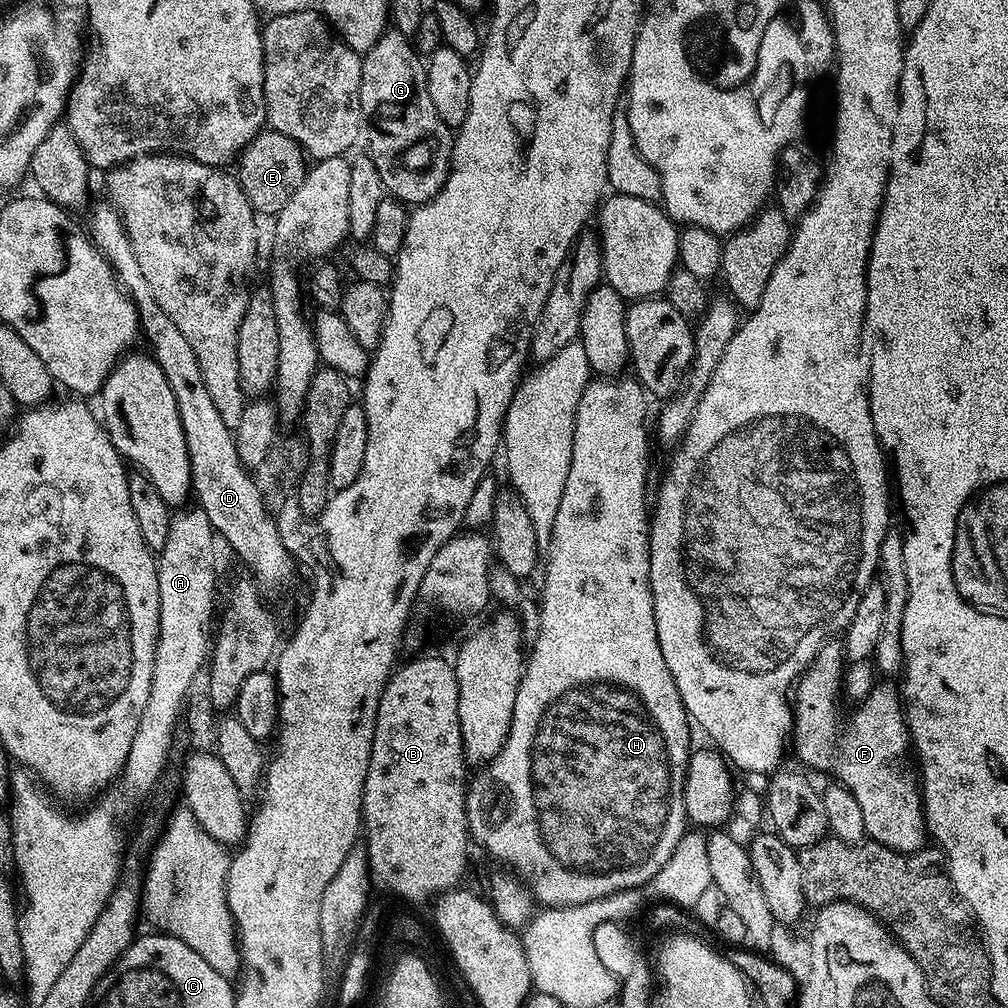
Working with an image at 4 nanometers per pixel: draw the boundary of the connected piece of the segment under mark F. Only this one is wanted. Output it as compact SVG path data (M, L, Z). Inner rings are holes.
M833 638L818 650L818 654L808 664L808 669L801 674L799 680L794 685L794 711L792 714L792 734L790 737L791 751L796 751L796 756L808 768L821 768L822 771L836 772L835 779L843 784L845 788L850 790L850 794L854 794L854 798L858 798L858 807L862 810L862 819L866 821L866 833L875 843L886 846L895 852L918 852L925 847L924 840L926 841L926 829L924 827L924 797L917 773L908 765L908 760L904 755L909 755L910 752L910 737L908 735L908 724L904 720L905 709L902 707L902 696L892 684L877 683L872 692L869 693L864 700L859 701L856 713L852 716L852 725L845 730L840 736L840 700L842 701L842 677L846 669L846 657L844 654L843 643L839 639Z

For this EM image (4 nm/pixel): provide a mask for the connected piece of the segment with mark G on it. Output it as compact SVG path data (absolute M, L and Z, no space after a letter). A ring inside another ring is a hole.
M389 27L378 38L378 42L374 42L371 50L363 53L362 56L362 82L360 83L360 115L362 117L363 127L366 129L366 140L368 136L367 155L372 157L374 166L378 166L378 174L382 174L382 182L385 189L395 199L403 202L408 206L419 206L432 200L442 190L442 186L446 182L446 178L452 172L452 142L454 139L453 129L446 126L446 122L442 122L442 118L438 118L438 110L434 110L434 102L430 102L430 94L426 90L426 74L428 69L425 61L422 59L421 53L417 52L413 41L405 34L400 33L396 28Z

